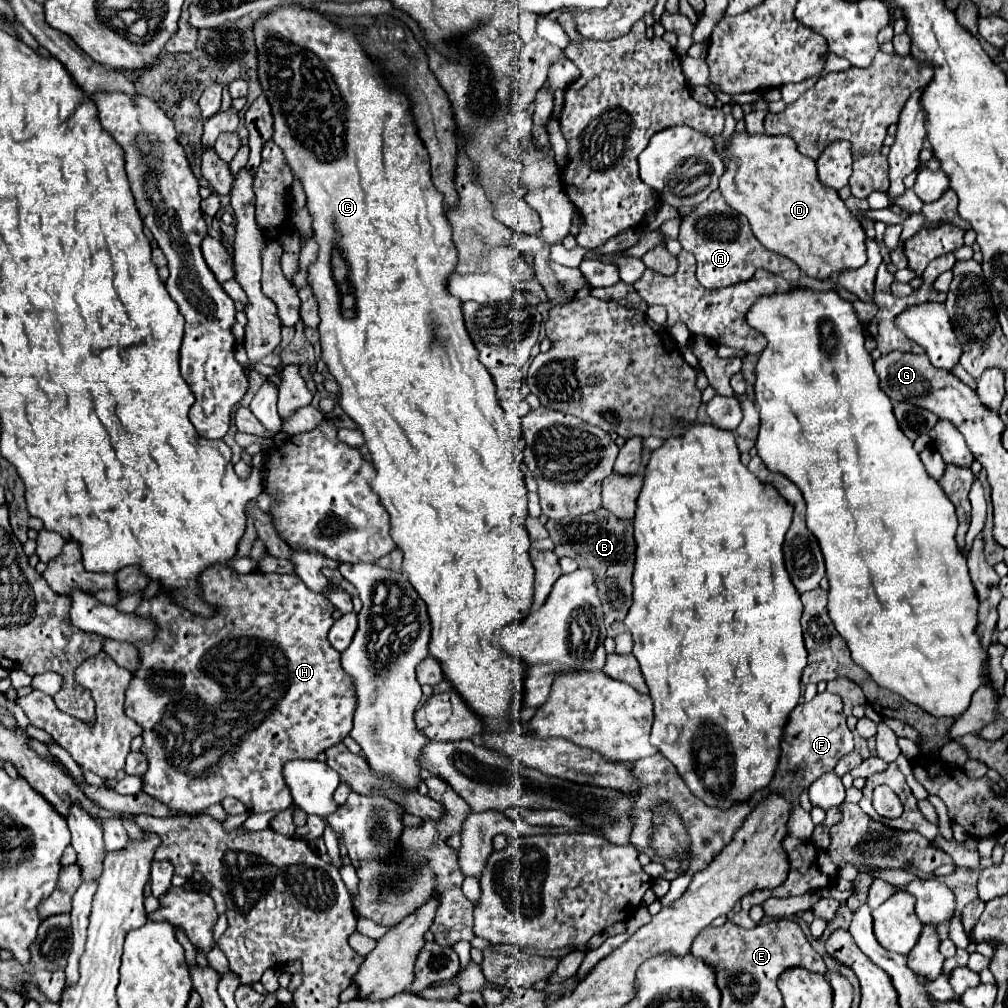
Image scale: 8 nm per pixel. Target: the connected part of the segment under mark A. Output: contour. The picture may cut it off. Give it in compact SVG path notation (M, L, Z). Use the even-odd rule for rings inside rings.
M714 191L704 203L696 207L696 211L682 219L680 237L678 241L682 247L690 253L694 253L698 261L696 277L698 281L708 289L718 289L742 281L750 281L754 277L754 271L764 267L772 271L774 275L780 275L788 279L790 283L796 283L800 277L800 269L790 259L784 259L782 255L776 255L774 251L768 251L752 233L750 223L744 215L734 211L720 191Z

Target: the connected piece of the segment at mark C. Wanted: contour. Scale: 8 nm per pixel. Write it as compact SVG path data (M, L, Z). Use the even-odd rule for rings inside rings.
M294 5L294 7L280 7L280 9L274 9L270 11L266 17L260 17L258 23L256 23L256 31L254 31L254 37L256 37L256 47L258 47L258 77L260 77L260 83L262 83L262 89L268 97L268 103L272 107L272 115L274 115L274 137L272 141L276 145L282 147L294 175L304 183L304 191L306 191L306 207L314 219L312 223L312 229L314 229L314 235L316 235L316 241L320 243L320 259L316 261L316 267L312 267L312 275L308 275L308 281L312 285L312 289L316 291L316 297L320 297L320 345L322 345L322 357L328 365L328 371L334 375L334 379L338 381L340 385L340 405L342 409L356 421L356 425L360 427L360 431L364 433L364 439L366 439L366 445L370 449L370 455L372 455L372 465L376 469L376 477L372 479L372 491L376 491L378 499L380 499L380 505L384 507L384 511L388 513L390 517L390 535L396 543L396 547L402 551L404 555L404 563L402 563L402 571L404 575L408 577L408 581L412 583L412 587L418 591L420 599L426 603L428 607L428 617L430 617L430 623L432 623L432 635L430 635L430 643L428 643L428 649L430 649L430 655L440 661L442 665L442 671L446 675L446 679L450 681L452 689L456 689L458 695L462 695L464 703L468 703L468 707L482 719L484 723L484 729L490 731L490 733L504 733L504 731L520 731L520 733L530 733L530 731L522 731L518 727L518 723L512 719L512 715L518 713L520 709L520 699L522 699L522 691L524 691L524 669L526 669L526 663L520 659L520 657L512 657L510 653L504 653L498 645L498 639L500 629L504 625L510 625L510 623L516 623L520 619L524 619L528 613L530 613L530 607L532 607L532 599L534 599L534 567L532 567L532 561L530 561L530 555L528 555L528 549L530 549L530 539L528 539L528 533L526 533L526 517L528 517L528 491L526 491L526 483L524 483L524 475L520 471L520 463L516 459L516 449L514 449L514 441L512 441L512 431L510 431L510 423L506 421L504 417L504 409L500 407L498 399L496 399L496 387L494 387L494 381L492 381L492 375L488 373L488 369L478 361L478 355L476 355L476 347L472 345L468 333L466 333L466 327L464 327L464 319L462 319L462 311L460 311L460 305L462 301L456 299L456 297L450 297L446 291L446 279L448 275L454 271L456 267L456 247L452 243L452 227L444 215L444 207L440 203L440 193L436 191L436 187L432 187L432 181L430 181L430 171L428 171L428 153L424 151L424 143L420 143L420 137L416 135L416 127L412 127L412 115L408 115L408 101L404 99L404 95L396 93L394 89L388 87L386 79L382 79L382 75L376 71L376 65L372 63L372 59L364 53L364 49L360 47L360 43L356 41L356 31L354 29L338 29L332 21L328 21L326 15L322 13L316 13L316 11L310 11L310 9L304 9L300 5ZM334 251L340 251L340 257L346 265L346 277L338 277L334 273L334 267L332 267L332 255Z

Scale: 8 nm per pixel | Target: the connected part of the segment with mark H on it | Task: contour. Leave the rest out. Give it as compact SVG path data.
M224 565L210 567L202 575L202 593L208 603L218 605L218 615L212 619L198 619L190 611L176 607L168 595L158 595L148 601L142 601L134 611L138 617L152 619L156 625L156 637L152 641L136 643L140 663L138 663L138 669L132 671L132 681L124 693L126 695L124 711L128 717L132 717L142 727L144 743L142 743L140 751L148 759L148 771L144 775L142 791L160 799L162 803L168 803L168 807L176 807L176 811L186 811L186 813L200 813L208 805L220 803L224 797L240 799L252 813L284 811L292 805L292 795L282 777L284 763L288 763L292 759L316 759L322 751L340 743L352 729L352 717L356 711L354 679L342 669L340 653L334 647L330 647L330 641L328 641L328 631L334 623L332 613L336 607L322 595L308 591L304 581L296 575L278 575L278 573L240 575L234 569L224 567Z

